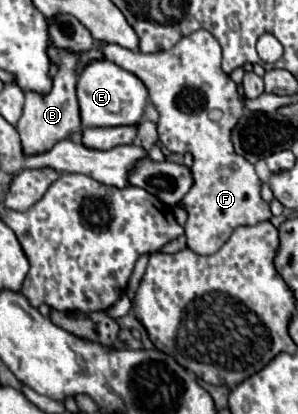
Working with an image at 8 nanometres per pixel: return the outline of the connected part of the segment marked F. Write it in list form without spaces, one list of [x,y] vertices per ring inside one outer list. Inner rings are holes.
[[[198,30],[182,38],[174,48],[156,54],[134,52],[108,42],[100,42],[98,50],[106,60],[136,74],[148,88],[150,102],[160,112],[160,144],[170,152],[190,152],[194,156],[194,164],[190,168],[194,184],[180,202],[180,206],[188,212],[184,230],[190,250],[196,254],[214,254],[228,242],[230,234],[238,226],[254,226],[272,218],[270,204],[260,196],[262,182],[254,164],[240,154],[234,154],[230,134],[246,106],[238,86],[220,66],[220,44],[210,32]],[[212,112],[218,112],[216,120],[212,120]]]

